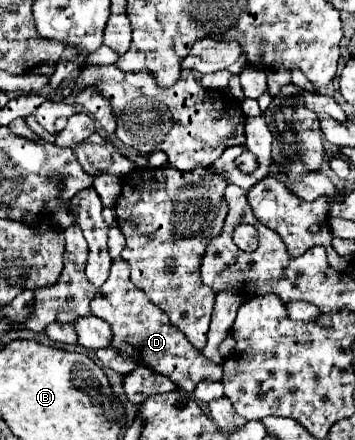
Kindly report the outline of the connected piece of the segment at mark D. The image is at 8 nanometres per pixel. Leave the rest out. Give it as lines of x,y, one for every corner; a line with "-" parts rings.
116,259
110,269
110,277
100,287
98,295
92,299
90,309
96,317
110,323
114,331
112,347
118,351
128,353
136,363
142,363
150,367
152,371
158,371
164,377
170,377
170,381
186,393
192,393
194,387
202,379
218,379
218,365
204,359
204,355
170,323
168,315
150,303
150,299
130,281
130,267
126,261

